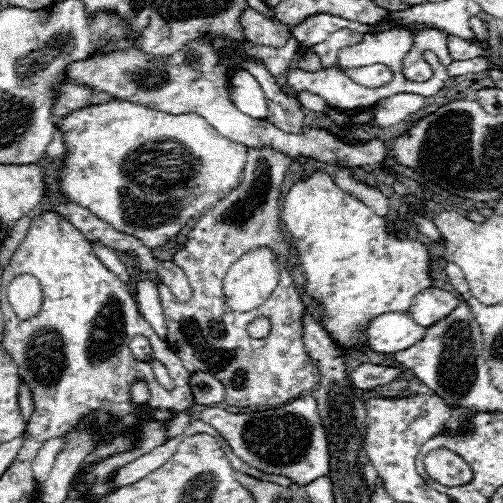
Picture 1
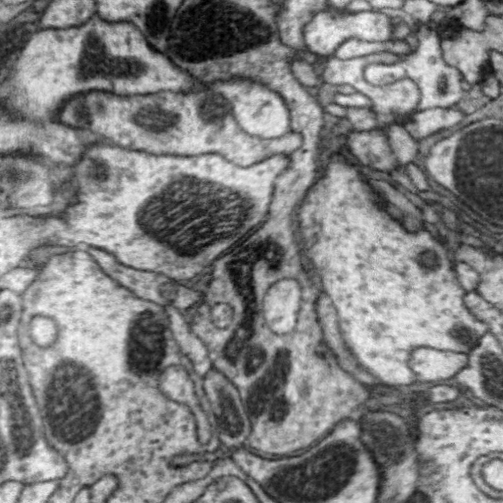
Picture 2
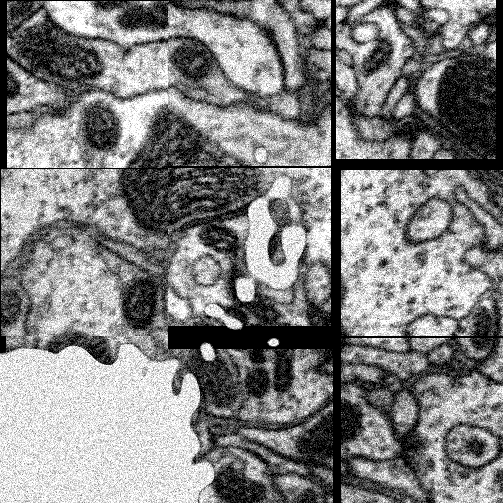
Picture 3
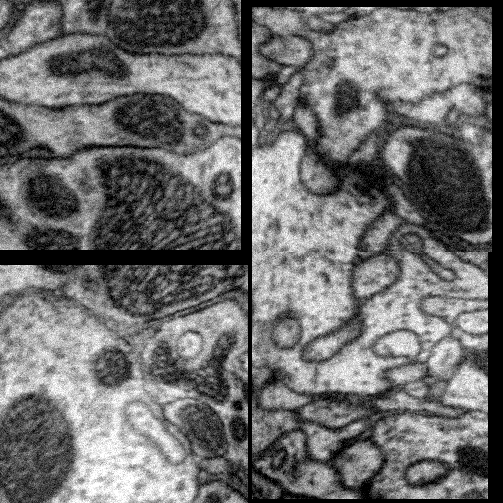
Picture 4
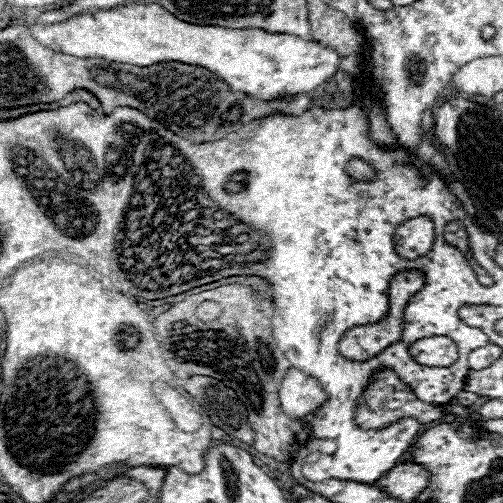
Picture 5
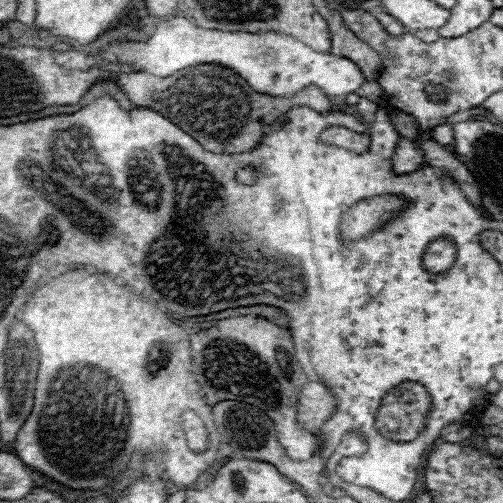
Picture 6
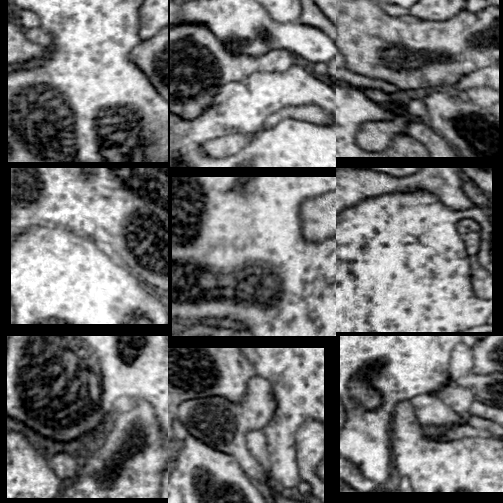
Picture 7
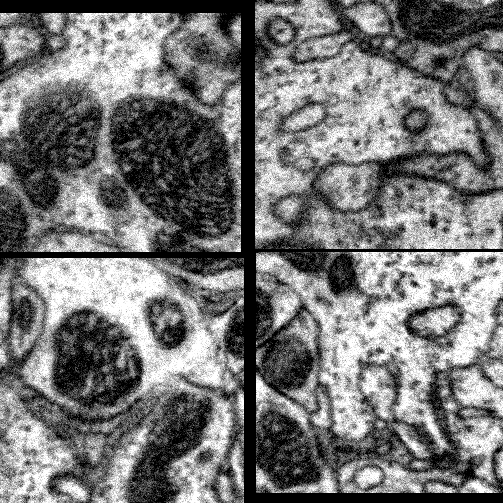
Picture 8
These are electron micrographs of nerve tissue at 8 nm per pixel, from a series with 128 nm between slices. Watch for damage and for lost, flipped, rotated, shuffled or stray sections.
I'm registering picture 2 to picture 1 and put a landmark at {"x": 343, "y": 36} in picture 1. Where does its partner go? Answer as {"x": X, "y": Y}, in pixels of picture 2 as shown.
{"x": 368, "y": 55}

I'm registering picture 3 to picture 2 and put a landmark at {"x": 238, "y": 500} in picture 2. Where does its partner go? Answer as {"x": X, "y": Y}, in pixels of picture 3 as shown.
{"x": 235, "y": 473}

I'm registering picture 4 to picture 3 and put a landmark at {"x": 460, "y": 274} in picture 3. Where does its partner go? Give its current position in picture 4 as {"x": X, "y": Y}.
{"x": 418, "y": 319}

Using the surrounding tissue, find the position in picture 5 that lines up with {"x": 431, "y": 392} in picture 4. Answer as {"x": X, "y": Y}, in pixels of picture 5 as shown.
{"x": 472, "y": 402}

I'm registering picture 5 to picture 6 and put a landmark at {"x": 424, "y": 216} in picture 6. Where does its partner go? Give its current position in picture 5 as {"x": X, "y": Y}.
{"x": 400, "y": 204}

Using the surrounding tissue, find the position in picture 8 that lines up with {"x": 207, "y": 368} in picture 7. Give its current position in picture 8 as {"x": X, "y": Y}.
{"x": 273, "y": 313}

